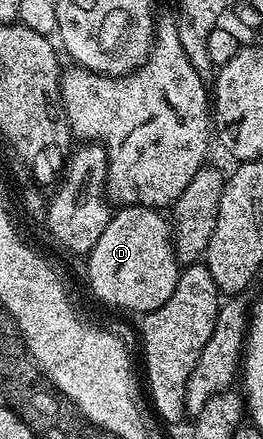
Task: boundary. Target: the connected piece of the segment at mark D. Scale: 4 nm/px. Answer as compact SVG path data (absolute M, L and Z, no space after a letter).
M119 206L111 214L104 233L100 233L100 241L90 251L86 267L86 275L90 278L90 291L102 303L110 307L119 307L122 311L138 311L145 313L155 311L168 297L172 297L172 289L176 289L180 264L174 256L174 237L172 223L166 219L161 210L153 207Z

